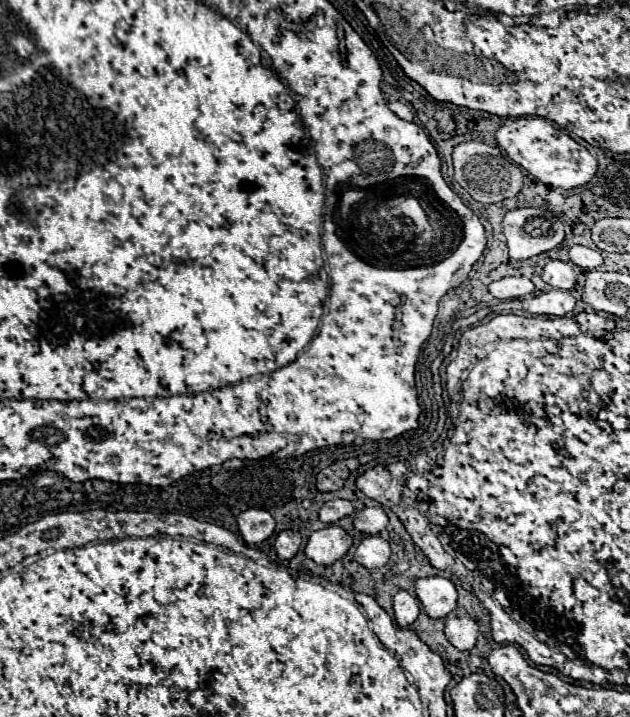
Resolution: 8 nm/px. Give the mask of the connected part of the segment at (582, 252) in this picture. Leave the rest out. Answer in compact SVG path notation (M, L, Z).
M573 246L569 250L569 256L571 256L573 264L577 264L583 270L595 270L595 268L603 266L601 254L593 248L587 248L587 246Z

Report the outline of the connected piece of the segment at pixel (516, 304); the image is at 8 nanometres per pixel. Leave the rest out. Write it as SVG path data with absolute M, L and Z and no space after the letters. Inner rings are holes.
M551 290L541 296L527 296L523 300L511 300L503 304L505 310L525 310L529 314L565 316L575 308L575 298L567 290Z

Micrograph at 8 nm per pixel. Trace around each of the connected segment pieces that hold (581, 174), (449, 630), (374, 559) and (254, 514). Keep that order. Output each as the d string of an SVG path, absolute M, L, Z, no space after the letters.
M517 118L507 120L497 130L497 144L507 152L507 156L525 168L531 176L541 180L547 186L571 190L577 186L585 186L597 172L597 158L581 144L577 144L567 132L551 126L543 118Z
M455 616L445 620L445 636L457 650L471 650L475 646L479 626L469 616Z
M365 536L355 550L355 560L365 568L381 568L389 562L391 548L381 536Z
M249 508L237 516L239 532L243 540L253 546L265 542L275 532L275 520L267 510L261 508Z

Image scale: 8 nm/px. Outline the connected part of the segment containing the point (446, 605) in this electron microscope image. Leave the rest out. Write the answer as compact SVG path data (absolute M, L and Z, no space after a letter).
M429 576L415 582L417 598L431 618L445 618L457 606L455 582L447 576Z

